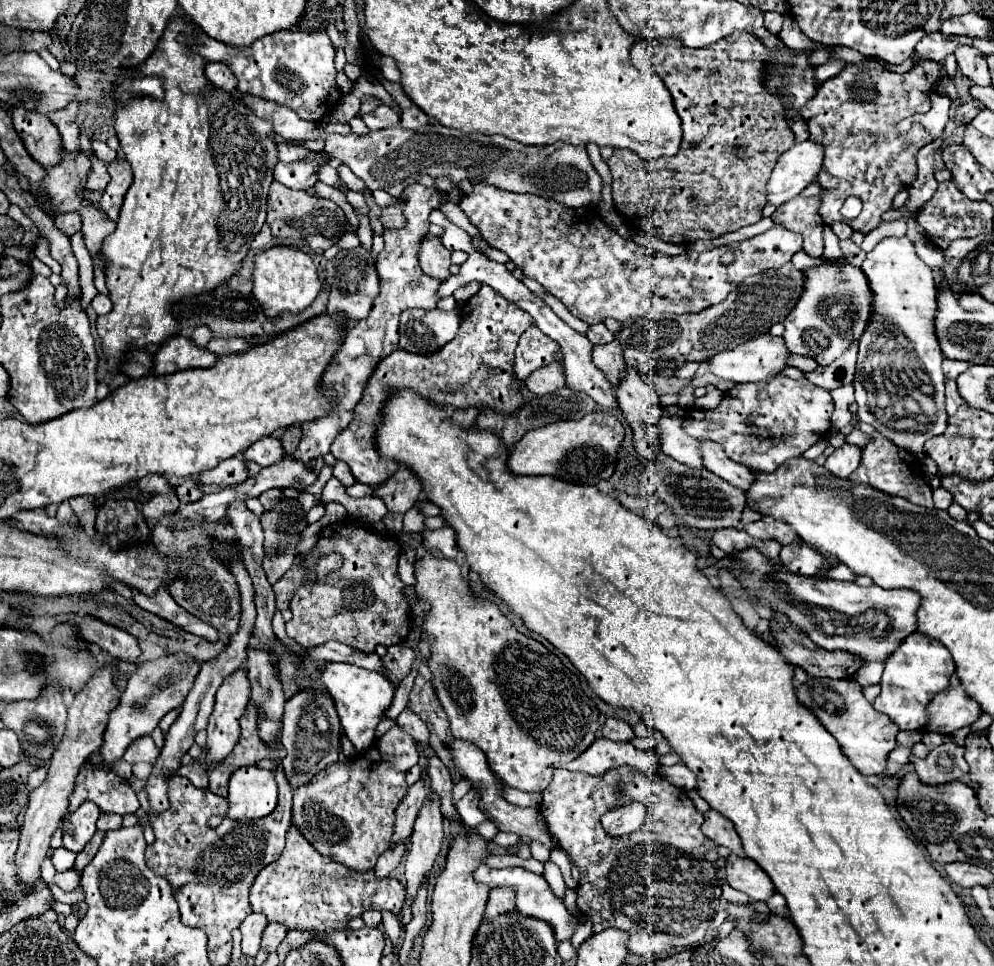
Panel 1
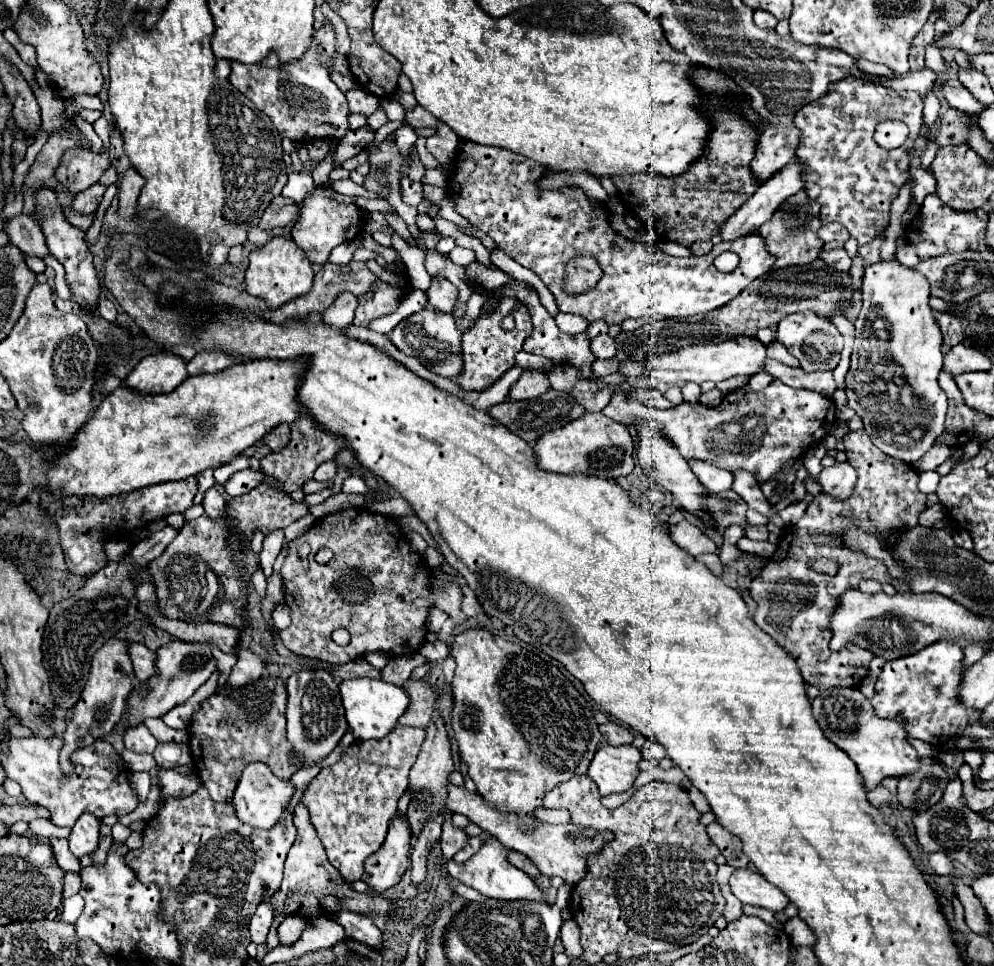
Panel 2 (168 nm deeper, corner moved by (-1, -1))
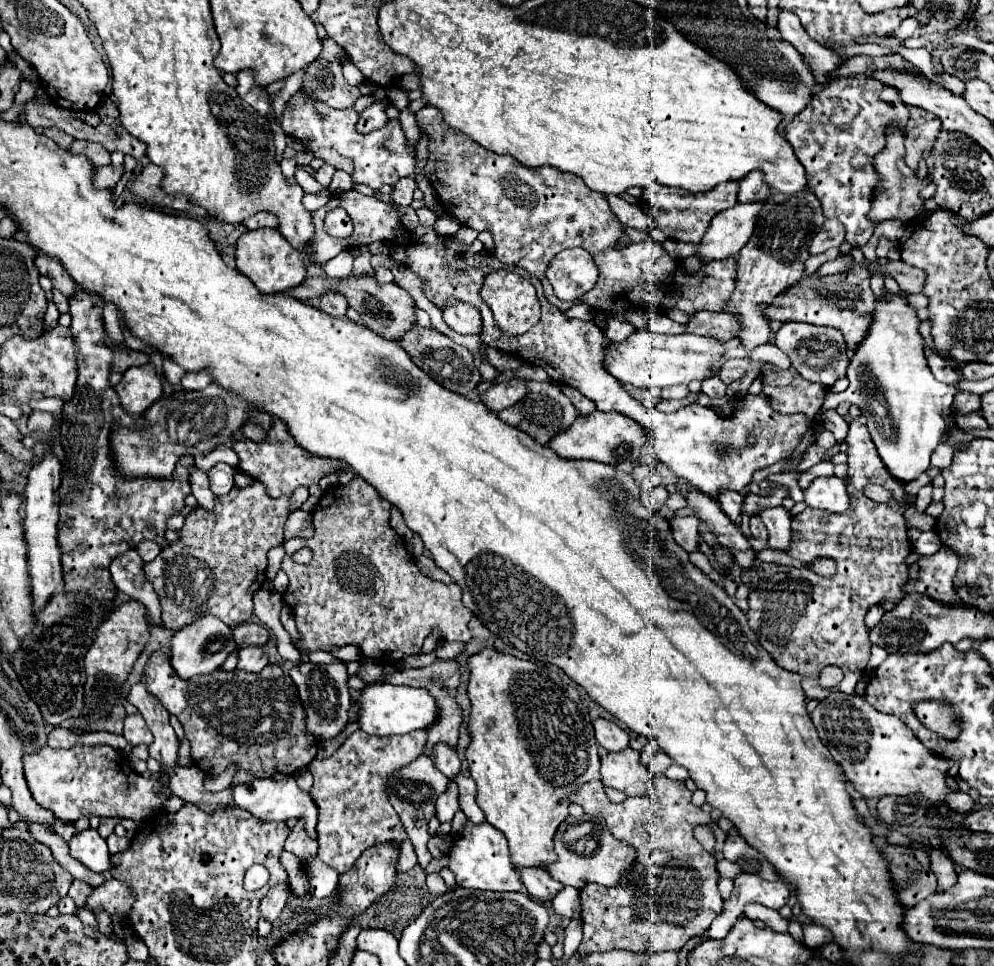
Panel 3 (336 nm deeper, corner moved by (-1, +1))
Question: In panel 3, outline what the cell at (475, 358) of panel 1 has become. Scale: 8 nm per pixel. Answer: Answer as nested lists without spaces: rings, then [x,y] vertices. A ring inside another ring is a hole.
[[[503,269],[490,273],[484,278],[481,296],[488,304],[496,320],[496,326],[502,334],[520,336],[528,332],[540,320],[540,302],[536,298],[534,286],[526,278]],[[514,312],[514,314],[512,314]]]

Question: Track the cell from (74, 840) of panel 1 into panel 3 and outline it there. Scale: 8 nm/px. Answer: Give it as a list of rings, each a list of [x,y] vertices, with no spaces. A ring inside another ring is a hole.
[[[88,828],[88,830],[76,832],[68,842],[68,846],[70,846],[70,854],[90,870],[104,872],[112,868],[106,840],[98,834],[98,830]]]

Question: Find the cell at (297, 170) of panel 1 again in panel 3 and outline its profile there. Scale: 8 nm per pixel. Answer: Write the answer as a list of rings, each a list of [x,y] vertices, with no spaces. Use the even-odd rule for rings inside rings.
[[[386,100],[386,102],[376,102],[376,104],[368,106],[368,108],[360,114],[360,120],[358,120],[358,124],[356,124],[356,130],[358,130],[360,134],[368,134],[368,132],[384,126],[384,124],[388,122],[388,118],[386,118],[386,114],[384,114],[386,104],[388,104],[388,100]]]

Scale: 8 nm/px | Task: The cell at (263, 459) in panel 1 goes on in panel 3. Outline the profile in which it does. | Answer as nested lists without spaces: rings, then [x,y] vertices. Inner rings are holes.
[[[216,464],[214,468],[210,468],[208,472],[208,478],[210,478],[210,488],[216,496],[224,496],[232,490],[232,476],[234,476],[236,468],[230,466],[230,464]]]

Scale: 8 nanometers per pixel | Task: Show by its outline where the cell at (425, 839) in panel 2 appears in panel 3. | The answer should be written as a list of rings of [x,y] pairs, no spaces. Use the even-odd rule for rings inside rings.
[[[452,782],[452,790],[444,792],[444,796],[440,796],[440,802],[436,802],[436,818],[440,822],[452,822],[454,814],[460,810],[458,804],[458,788]]]

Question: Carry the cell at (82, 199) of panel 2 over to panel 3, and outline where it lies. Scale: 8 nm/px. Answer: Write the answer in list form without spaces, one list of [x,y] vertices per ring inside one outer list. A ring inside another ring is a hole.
[[[104,166],[104,168],[94,172],[94,188],[98,188],[98,190],[112,190],[112,186],[116,186],[120,176],[122,176],[122,168]]]

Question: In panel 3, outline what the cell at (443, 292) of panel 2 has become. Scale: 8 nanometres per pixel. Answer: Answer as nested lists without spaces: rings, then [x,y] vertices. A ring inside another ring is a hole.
[[[454,302],[450,306],[444,306],[442,312],[446,324],[458,334],[480,334],[482,318],[476,306],[470,306],[468,302]]]

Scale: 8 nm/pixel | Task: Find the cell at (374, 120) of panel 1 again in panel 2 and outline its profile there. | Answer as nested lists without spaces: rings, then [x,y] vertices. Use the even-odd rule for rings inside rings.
[[[360,86],[346,92],[346,102],[348,102],[348,108],[352,114],[366,114],[368,116],[378,108],[378,98],[364,92],[364,88],[360,88]]]

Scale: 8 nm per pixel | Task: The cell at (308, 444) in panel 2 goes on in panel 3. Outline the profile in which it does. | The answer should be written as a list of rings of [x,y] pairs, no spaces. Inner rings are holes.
[[[274,418],[272,430],[268,432],[268,438],[264,442],[252,442],[252,440],[242,440],[238,444],[234,444],[234,450],[240,456],[240,470],[248,472],[252,478],[260,480],[268,494],[272,494],[272,498],[278,498],[282,494],[292,494],[298,486],[312,486],[318,484],[318,480],[326,474],[326,472],[336,472],[342,468],[340,460],[332,460],[332,458],[322,458],[322,456],[314,456],[310,452],[306,452],[300,444],[296,444],[294,436],[288,432],[288,426],[284,420]]]

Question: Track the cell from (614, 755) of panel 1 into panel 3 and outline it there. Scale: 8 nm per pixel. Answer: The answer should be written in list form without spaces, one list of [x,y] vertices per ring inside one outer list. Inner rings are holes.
[[[626,748],[622,752],[608,752],[600,758],[602,784],[624,792],[626,796],[648,794],[650,772],[640,764],[640,752]]]

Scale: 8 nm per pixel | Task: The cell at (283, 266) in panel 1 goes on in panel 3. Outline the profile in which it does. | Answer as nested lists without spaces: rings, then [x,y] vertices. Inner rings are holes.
[[[258,228],[240,236],[236,244],[236,268],[248,276],[262,294],[278,294],[290,290],[294,286],[300,286],[306,278],[306,264],[302,260],[302,254],[298,254],[298,250],[292,248],[278,230],[270,228]]]

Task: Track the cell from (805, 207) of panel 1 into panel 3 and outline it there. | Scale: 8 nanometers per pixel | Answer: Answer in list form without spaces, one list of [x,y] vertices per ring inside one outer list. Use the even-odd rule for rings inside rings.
[[[802,192],[802,196],[806,198],[802,200],[806,202],[804,206],[768,200],[756,218],[756,230],[752,238],[740,250],[736,290],[732,294],[730,306],[724,308],[724,312],[738,314],[740,322],[744,322],[744,330],[738,336],[748,350],[754,350],[756,346],[766,344],[770,340],[770,326],[764,314],[758,310],[758,304],[772,302],[772,298],[780,294],[780,290],[794,286],[802,278],[804,262],[810,256],[808,246],[812,244],[812,234],[816,234],[816,230],[820,230],[824,222],[820,202],[810,194]]]

